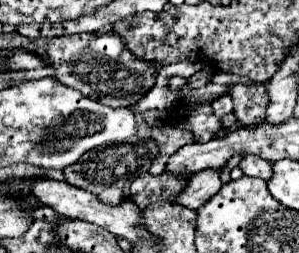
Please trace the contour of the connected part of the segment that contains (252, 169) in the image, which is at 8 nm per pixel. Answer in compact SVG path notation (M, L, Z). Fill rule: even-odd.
M246 155L242 157L242 161L238 163L238 167L244 171L244 175L248 177L260 177L264 181L268 181L272 177L272 163L262 159L262 157L254 157L254 155Z

